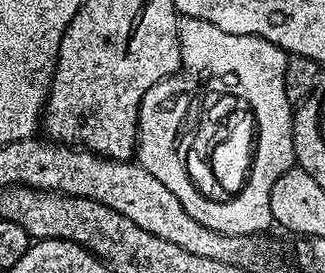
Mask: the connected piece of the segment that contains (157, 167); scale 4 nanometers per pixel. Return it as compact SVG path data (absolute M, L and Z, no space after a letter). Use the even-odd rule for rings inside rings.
M179 16L178 42L182 45L182 65L203 69L230 69L210 81L218 85L222 81L222 97L214 97L214 101L226 101L230 105L230 117L238 121L238 125L260 125L260 147L257 148L256 164L253 166L253 180L249 188L241 193L237 200L227 204L209 204L198 197L188 180L186 169L190 157L182 153L183 165L174 161L174 121L182 117L182 109L158 109L158 89L155 85L147 91L140 103L138 116L138 148L137 164L143 165L180 203L184 203L184 211L196 219L204 227L212 227L212 231L220 231L235 237L236 235L262 235L266 228L274 225L272 215L272 189L276 179L284 175L284 171L295 168L294 159L294 109L285 90L285 69L288 54L279 45L268 43L263 37L252 35L232 35L228 31L220 31L220 27L212 27L204 19Z

